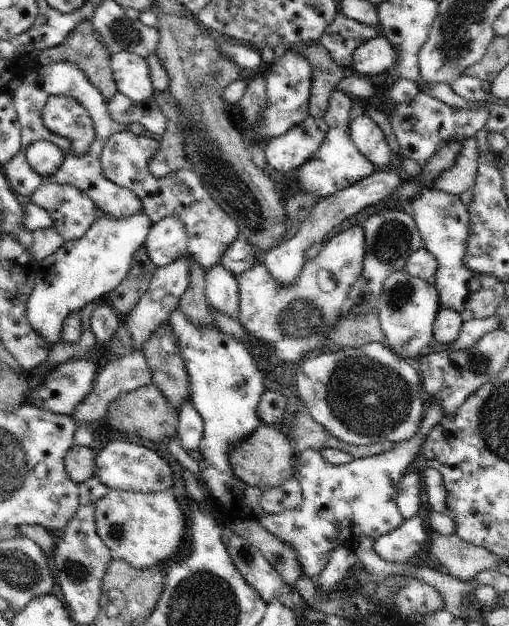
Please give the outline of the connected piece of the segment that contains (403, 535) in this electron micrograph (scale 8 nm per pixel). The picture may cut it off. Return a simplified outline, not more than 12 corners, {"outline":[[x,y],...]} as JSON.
{"outline":[[418,515],[377,538],[372,548],[389,563],[407,562],[428,541]]}

